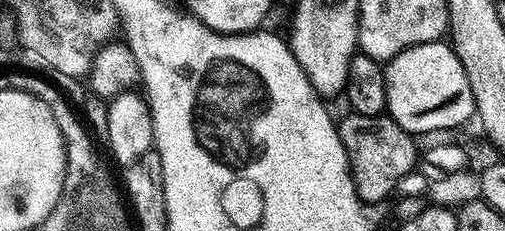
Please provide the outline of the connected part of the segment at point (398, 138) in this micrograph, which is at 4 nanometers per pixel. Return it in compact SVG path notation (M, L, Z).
M346 113L345 119L340 119L337 131L343 140L343 148L349 157L349 171L353 174L353 183L357 189L357 195L370 204L384 203L384 198L408 176L414 173L419 162L419 150L414 135L408 134L395 119L380 114L379 116L363 116L362 114Z

